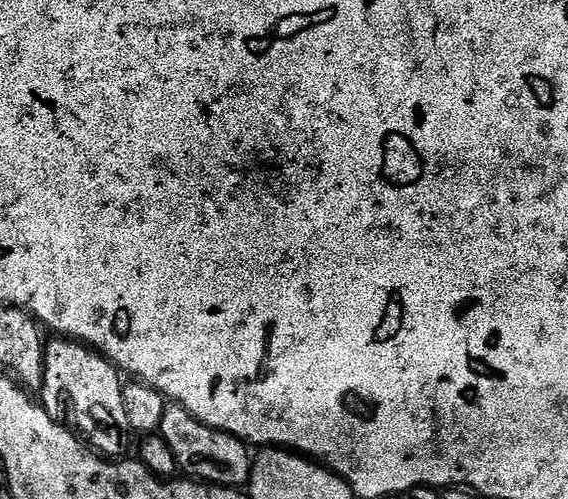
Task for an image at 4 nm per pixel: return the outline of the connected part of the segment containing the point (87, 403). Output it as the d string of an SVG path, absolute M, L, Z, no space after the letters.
M54 336L46 344L46 371L40 391L40 401L48 413L61 415L62 397L70 401L70 414L77 433L97 453L118 460L130 446L132 431L124 412L123 375L114 363L92 346L72 338Z

